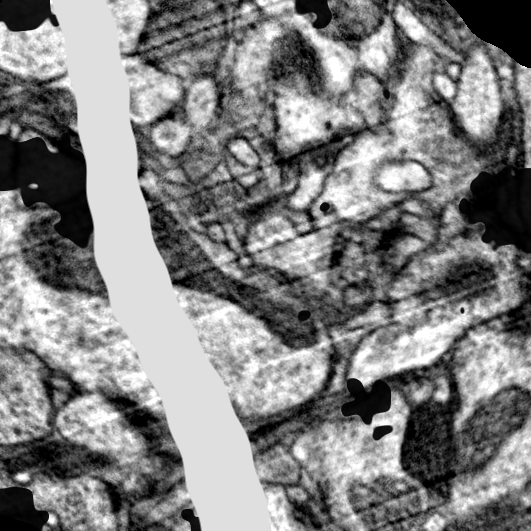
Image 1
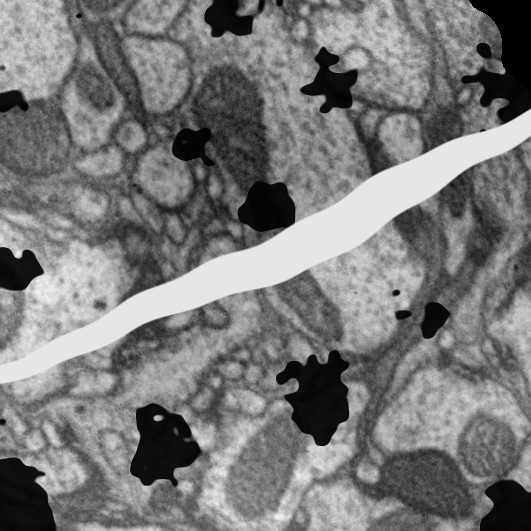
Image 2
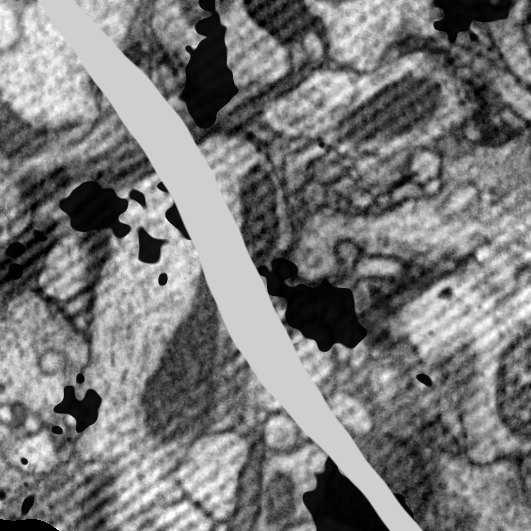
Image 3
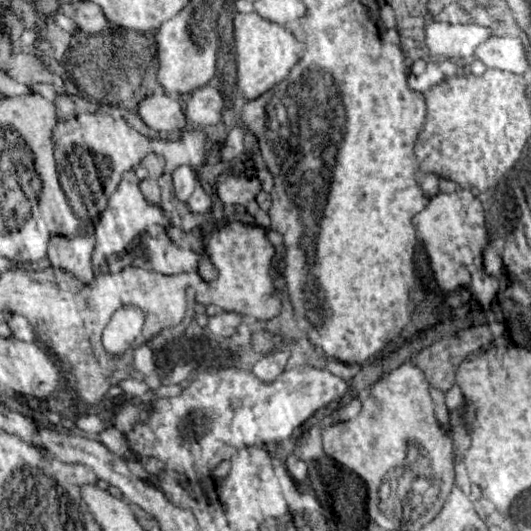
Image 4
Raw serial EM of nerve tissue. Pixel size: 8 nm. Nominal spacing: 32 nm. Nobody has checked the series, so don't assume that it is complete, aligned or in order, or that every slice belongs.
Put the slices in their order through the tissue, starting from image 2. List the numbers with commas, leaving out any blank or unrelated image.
2, 3, 1, 4

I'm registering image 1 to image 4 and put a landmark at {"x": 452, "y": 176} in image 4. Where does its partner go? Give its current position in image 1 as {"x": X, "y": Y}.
{"x": 47, "y": 400}

